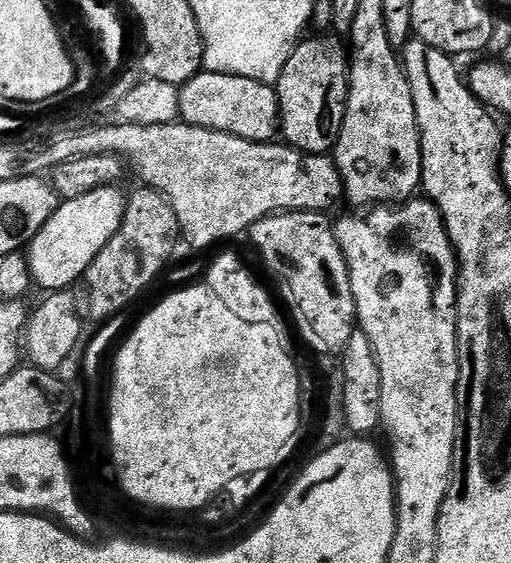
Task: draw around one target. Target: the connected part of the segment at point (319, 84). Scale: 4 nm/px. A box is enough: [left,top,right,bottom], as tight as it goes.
[274,34,350,154]

